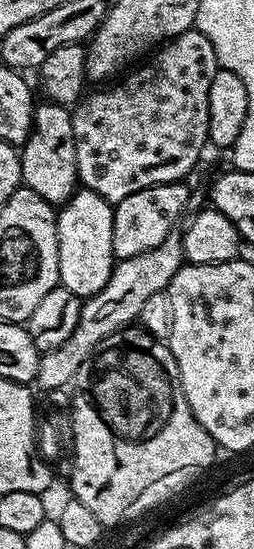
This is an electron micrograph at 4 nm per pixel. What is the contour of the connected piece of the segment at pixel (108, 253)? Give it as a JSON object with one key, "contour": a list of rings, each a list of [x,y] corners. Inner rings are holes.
{"contour":[[[81,188],[56,211],[57,247],[59,248],[60,285],[84,300],[98,294],[111,276],[113,256],[113,206],[103,196]]]}

